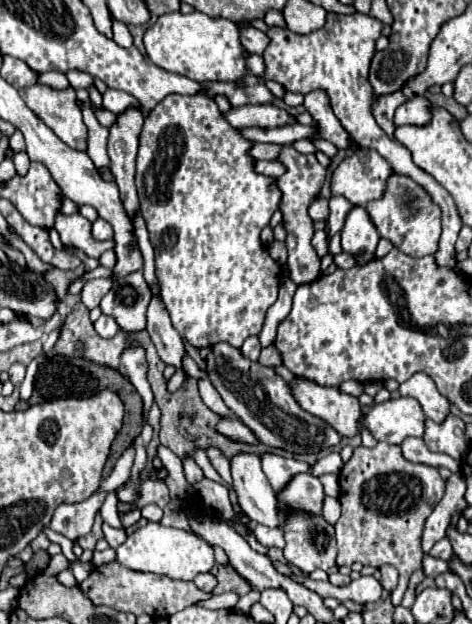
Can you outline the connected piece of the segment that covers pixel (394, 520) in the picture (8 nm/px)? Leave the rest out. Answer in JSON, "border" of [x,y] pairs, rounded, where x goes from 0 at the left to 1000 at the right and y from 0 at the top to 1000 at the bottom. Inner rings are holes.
{"border":[[[803,707],[799,716],[756,716],[748,732],[718,755],[718,803],[722,829],[710,838],[714,851],[714,905],[748,905],[752,899],[786,909],[816,902],[841,909],[850,954],[833,954],[833,970],[845,970],[862,944],[867,925],[892,909],[892,854],[900,832],[922,806],[943,790],[943,771],[930,755],[909,745],[883,745],[850,729],[845,713]]]}

